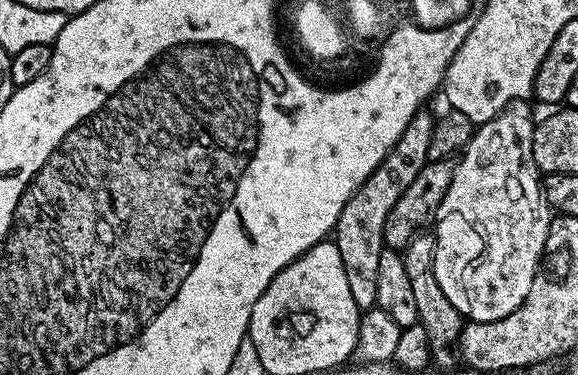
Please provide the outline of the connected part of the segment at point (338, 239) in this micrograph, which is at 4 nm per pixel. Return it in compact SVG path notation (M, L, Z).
M420 109L405 125L405 133L393 145L393 149L377 165L377 169L359 186L357 193L349 197L345 209L341 209L341 217L333 232L333 241L341 253L341 265L345 265L345 278L349 281L349 293L353 293L353 301L360 312L370 311L376 306L377 297L377 265L381 265L381 253L385 249L383 234L385 233L385 217L397 205L401 193L409 189L413 177L421 173L421 169L429 162L429 137L433 137L436 116L430 115L427 109Z

